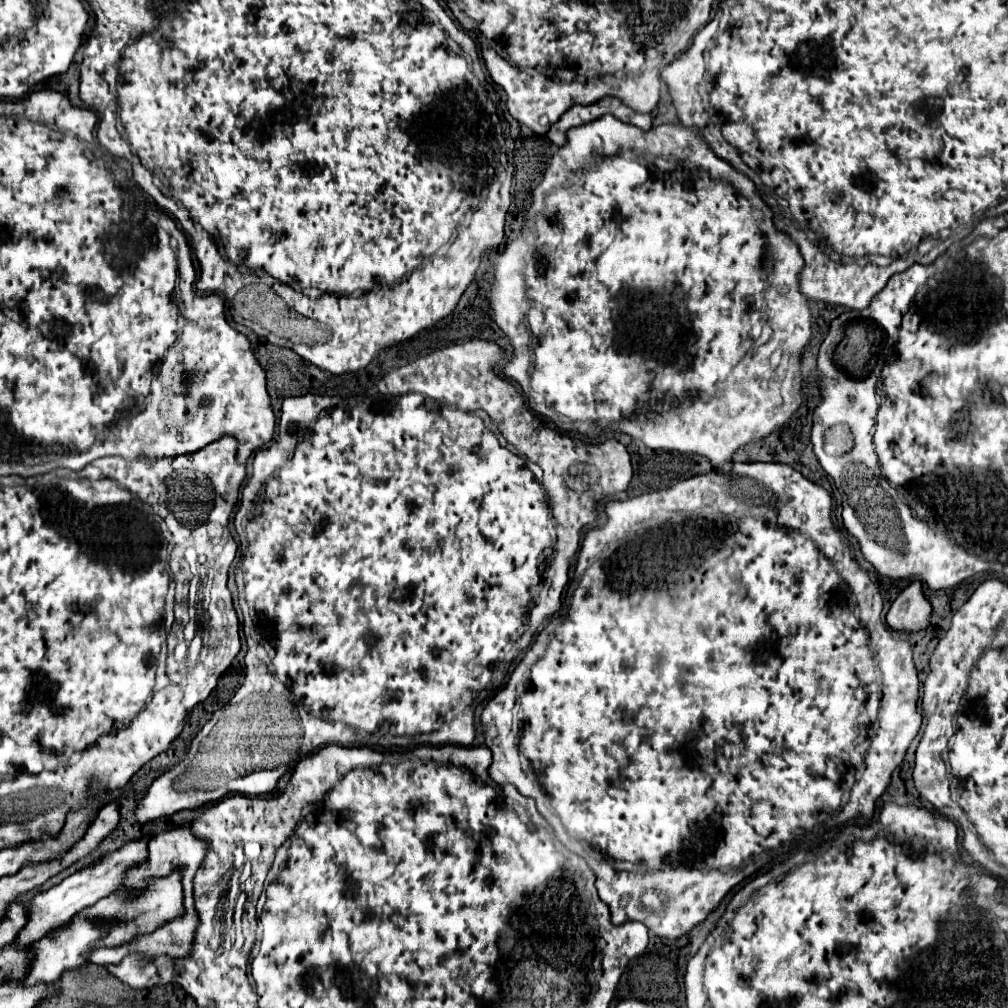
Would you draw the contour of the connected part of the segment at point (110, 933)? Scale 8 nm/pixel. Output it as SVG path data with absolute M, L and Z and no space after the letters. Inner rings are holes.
M166 876L160 880L152 880L152 886L146 888L146 892L130 900L128 896L106 896L98 900L96 904L80 910L68 924L56 928L36 944L32 944L32 954L30 954L30 968L24 974L22 980L12 980L8 978L8 986L36 986L36 984L50 984L60 978L64 970L80 968L86 962L86 954L92 948L98 946L112 946L112 944L122 944L124 940L132 940L132 936L152 932L164 922L172 920L174 916L180 916L184 910L182 906L182 884L180 876Z

